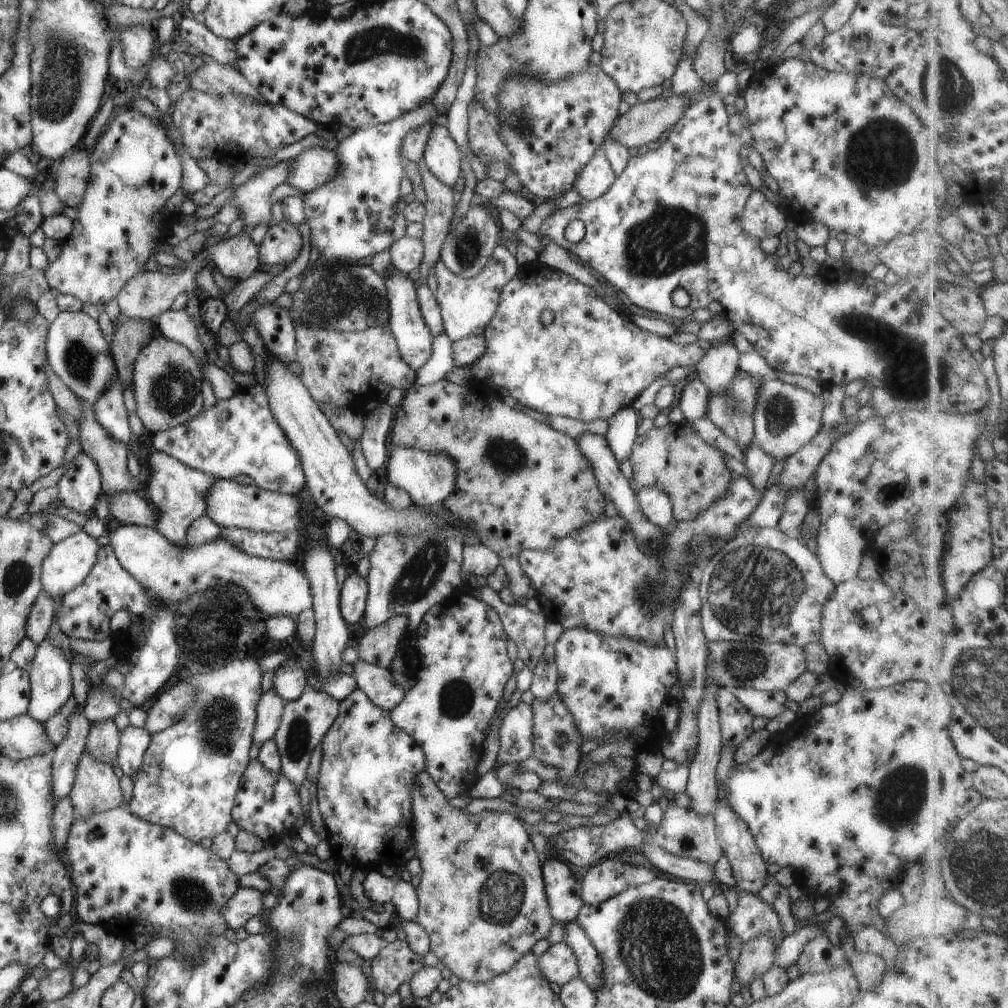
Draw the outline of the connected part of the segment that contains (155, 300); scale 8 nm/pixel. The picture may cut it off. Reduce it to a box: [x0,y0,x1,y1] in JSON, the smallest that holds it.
[117,249,210,319]

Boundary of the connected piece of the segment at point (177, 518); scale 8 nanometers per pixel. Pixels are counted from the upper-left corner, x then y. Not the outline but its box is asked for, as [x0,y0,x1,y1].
[144,449,216,546]

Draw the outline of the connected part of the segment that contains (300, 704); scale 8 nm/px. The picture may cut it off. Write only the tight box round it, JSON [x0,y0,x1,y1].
[273,682,339,791]

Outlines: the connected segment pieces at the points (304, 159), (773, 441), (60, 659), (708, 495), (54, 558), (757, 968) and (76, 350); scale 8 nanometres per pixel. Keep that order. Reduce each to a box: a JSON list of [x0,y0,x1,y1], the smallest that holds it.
[[285,148,339,193],[753,379,824,462],[27,637,73,724],[629,420,734,521],[41,530,100,600],[735,936,777,988],[46,309,118,405]]

